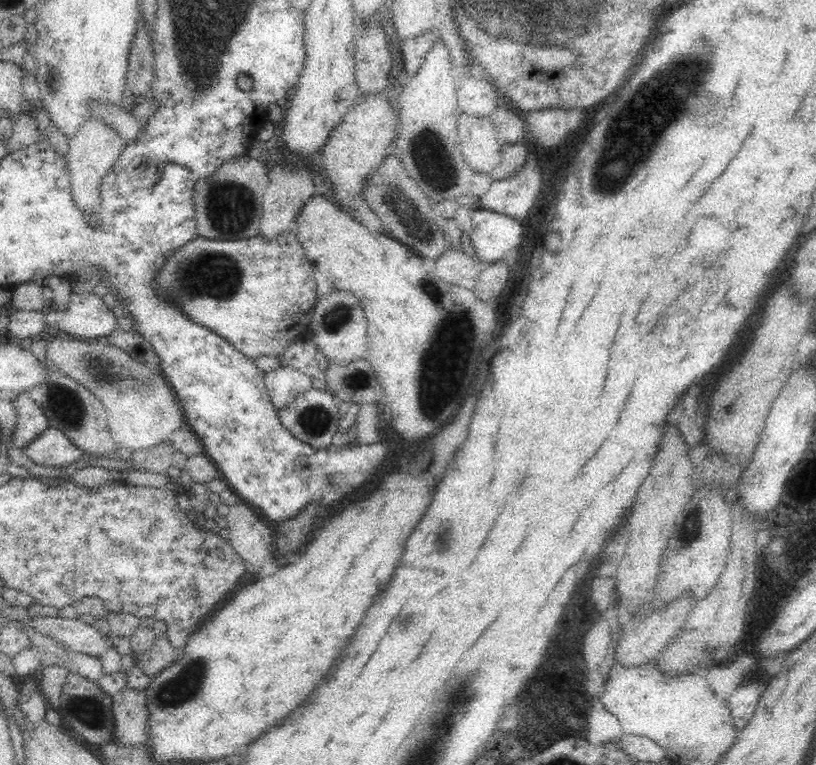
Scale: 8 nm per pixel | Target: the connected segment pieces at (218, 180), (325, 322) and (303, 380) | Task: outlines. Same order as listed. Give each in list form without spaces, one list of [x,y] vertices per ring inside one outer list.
[[[255,154],[236,156],[226,160],[210,178],[200,178],[194,182],[194,200],[196,204],[196,233],[198,237],[210,240],[235,241],[254,237],[262,218],[263,192],[267,187],[267,167],[258,161]]]
[[[338,290],[326,296],[320,304],[315,305],[313,323],[309,333],[313,344],[328,361],[340,365],[366,357],[367,351],[367,319],[364,306],[352,292]]]
[[[285,365],[266,373],[263,380],[276,410],[290,404],[304,389],[311,389],[318,383]]]

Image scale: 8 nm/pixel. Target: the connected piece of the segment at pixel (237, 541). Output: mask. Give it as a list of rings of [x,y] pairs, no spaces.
[[[238,501],[228,507],[226,536],[246,564],[248,578],[256,580],[264,562],[275,552],[273,527],[248,504]]]

